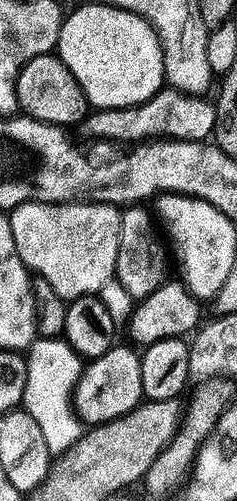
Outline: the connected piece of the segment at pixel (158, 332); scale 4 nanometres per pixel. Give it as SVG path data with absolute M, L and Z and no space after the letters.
M112 281L100 291L99 298L109 309L114 323L119 327L130 319L133 309L137 308L129 325L129 331L134 339L132 342L139 347L148 347L167 338L186 338L194 334L201 325L200 304L193 298L184 284L179 281L166 282L155 294L149 296L145 301L136 305L133 297L129 295L122 284Z

